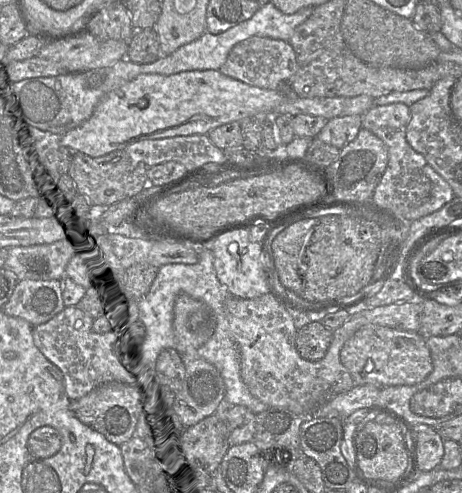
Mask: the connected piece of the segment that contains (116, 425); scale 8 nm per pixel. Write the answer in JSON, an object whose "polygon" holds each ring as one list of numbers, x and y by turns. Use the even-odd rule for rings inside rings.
{"polygon":[[110,380,87,395,71,400,70,409,85,425,100,432,105,438,120,446,137,434,137,423,146,400,145,389,131,380]]}

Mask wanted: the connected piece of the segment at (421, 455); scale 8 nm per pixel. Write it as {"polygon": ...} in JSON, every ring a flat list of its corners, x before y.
{"polygon":[[426,424,414,425,417,435,417,463,420,471,431,471,438,467,444,454,444,439]]}

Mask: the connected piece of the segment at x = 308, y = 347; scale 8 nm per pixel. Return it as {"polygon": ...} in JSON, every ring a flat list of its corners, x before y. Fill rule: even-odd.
{"polygon":[[319,321,311,322,297,330,296,349,302,358,318,361,326,355,332,338,333,331]]}

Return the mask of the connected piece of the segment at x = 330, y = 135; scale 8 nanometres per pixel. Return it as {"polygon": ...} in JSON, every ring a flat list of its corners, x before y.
{"polygon":[[360,115,334,117,328,120,316,137,324,143,342,149,356,138,361,129,361,122]]}

